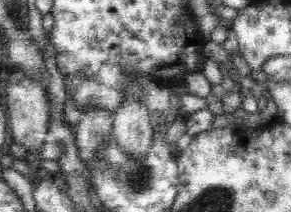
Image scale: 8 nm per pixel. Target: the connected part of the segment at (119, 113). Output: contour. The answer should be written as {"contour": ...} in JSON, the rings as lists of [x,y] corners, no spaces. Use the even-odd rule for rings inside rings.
{"contour":[[[127,97],[112,116],[112,137],[129,154],[146,154],[155,136],[147,106]]]}

